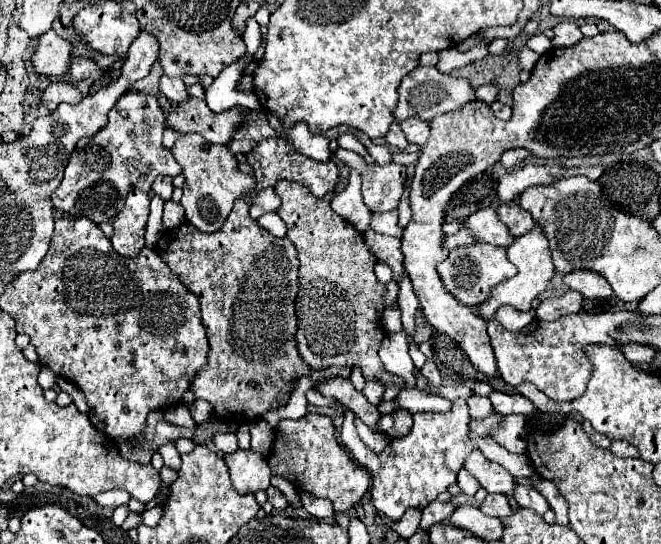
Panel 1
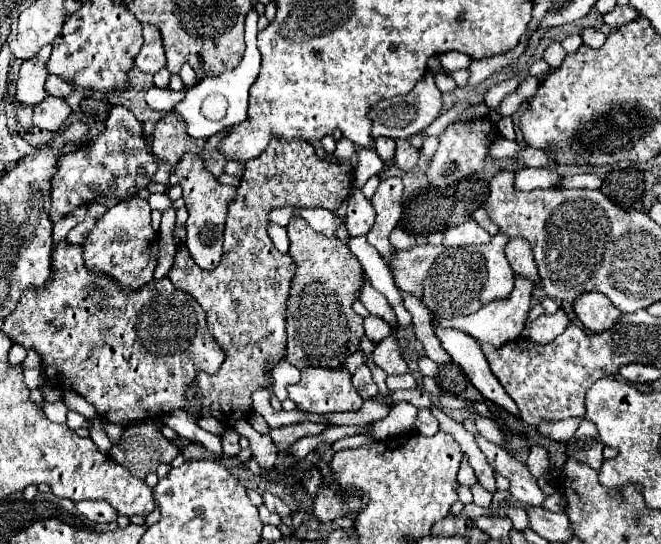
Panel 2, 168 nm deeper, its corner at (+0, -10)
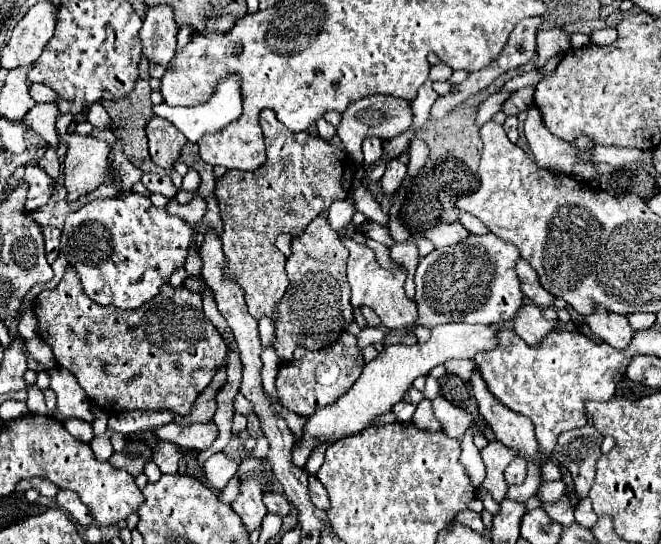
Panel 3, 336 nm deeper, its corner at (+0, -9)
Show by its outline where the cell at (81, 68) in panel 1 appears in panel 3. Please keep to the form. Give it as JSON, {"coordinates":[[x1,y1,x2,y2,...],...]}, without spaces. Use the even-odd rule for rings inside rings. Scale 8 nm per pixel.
{"coordinates":[[31,84,29,94,35,102,55,102,57,100,57,94,53,90,49,90,47,86,43,86,43,84]]}

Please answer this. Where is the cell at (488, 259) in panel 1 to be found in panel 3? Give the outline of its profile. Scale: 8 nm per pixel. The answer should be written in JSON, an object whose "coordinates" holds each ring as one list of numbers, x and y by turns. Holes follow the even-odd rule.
{"coordinates":[[495,234,485,236,467,236,463,242,449,246,447,250,433,250,425,258,421,258,415,272,415,288,417,288,417,310,423,320,421,326,433,328,437,324,447,322,467,322,467,324,503,324,515,318,515,312,523,304,523,292,519,288,519,278,515,272,515,264,521,258,519,250,509,242,503,242]]}

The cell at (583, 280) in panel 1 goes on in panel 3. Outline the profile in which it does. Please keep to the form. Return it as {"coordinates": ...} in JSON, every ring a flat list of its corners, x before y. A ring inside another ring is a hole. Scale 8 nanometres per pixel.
{"coordinates":[[597,310,591,316,585,316,585,320,593,334,597,334,601,340,605,340,609,346,617,350,623,350,623,346,627,346,633,338,633,330,625,316]]}

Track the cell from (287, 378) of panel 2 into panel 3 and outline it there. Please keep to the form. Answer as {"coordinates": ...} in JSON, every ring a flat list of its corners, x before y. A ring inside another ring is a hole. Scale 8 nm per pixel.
{"coordinates":[[237,394,235,396,235,400,233,400,233,408,235,408,235,412,239,412,239,414,249,414,249,412,253,412,253,404,243,396,243,394]]}

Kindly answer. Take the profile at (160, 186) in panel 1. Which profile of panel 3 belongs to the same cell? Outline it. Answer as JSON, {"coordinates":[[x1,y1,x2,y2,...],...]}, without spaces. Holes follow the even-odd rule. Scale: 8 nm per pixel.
{"coordinates":[[157,172,157,174,143,174,141,182,153,192,153,194,163,194,165,198,173,198,177,194,177,188,173,186,169,174]]}

